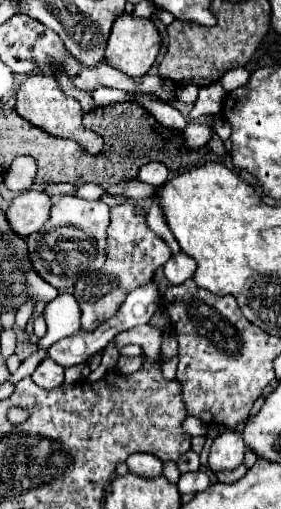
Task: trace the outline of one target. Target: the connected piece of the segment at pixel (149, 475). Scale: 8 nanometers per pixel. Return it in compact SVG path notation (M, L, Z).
M134 453L126 459L130 473L136 473L146 479L154 479L162 475L162 461L150 453Z

